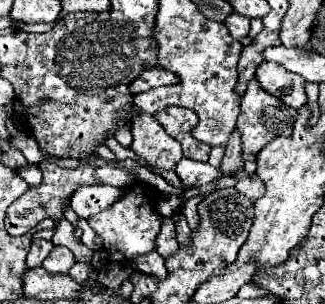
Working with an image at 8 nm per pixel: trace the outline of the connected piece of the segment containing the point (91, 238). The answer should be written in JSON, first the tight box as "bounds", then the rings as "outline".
{"bounds":[78,218,102,251],"outline":[[[79,218],[78,227],[83,230],[81,236],[82,243],[94,251],[102,249],[102,239],[89,226],[87,220]]]}

